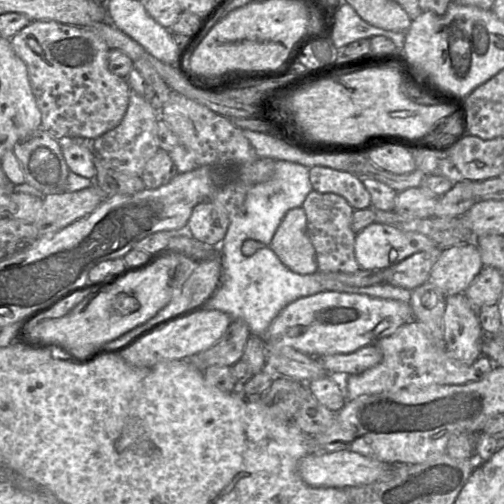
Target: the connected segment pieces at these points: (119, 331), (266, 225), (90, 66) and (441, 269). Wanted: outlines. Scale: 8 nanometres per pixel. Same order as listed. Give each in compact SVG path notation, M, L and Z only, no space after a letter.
M174 253L157 260L145 270L129 273L112 285L90 290L78 305L62 317L48 320L36 317L23 331L22 340L31 345L55 344L76 357L93 355L106 348L107 343L116 341L124 333L147 322L169 302L172 295L172 280L179 265L179 257L180 253Z
M284 160L275 162L274 173L268 181L256 184L249 189L241 211L230 215L227 233L218 247L222 266L220 284L200 311L209 309L223 311L232 320L244 320L251 334L262 337L271 322L288 304L323 291L354 293L410 302L411 291L405 288L387 283L367 287L347 286L322 279L322 272L301 275L283 265L270 248L271 240L285 214L291 209L301 207L312 190L309 168Z
M51 20L32 21L10 42L26 64L42 115L41 128L55 139L95 140L120 124L128 108L130 86L109 71L110 48L96 31Z
M474 240L442 249L434 264L428 282L435 285L445 297L463 293L484 267Z

